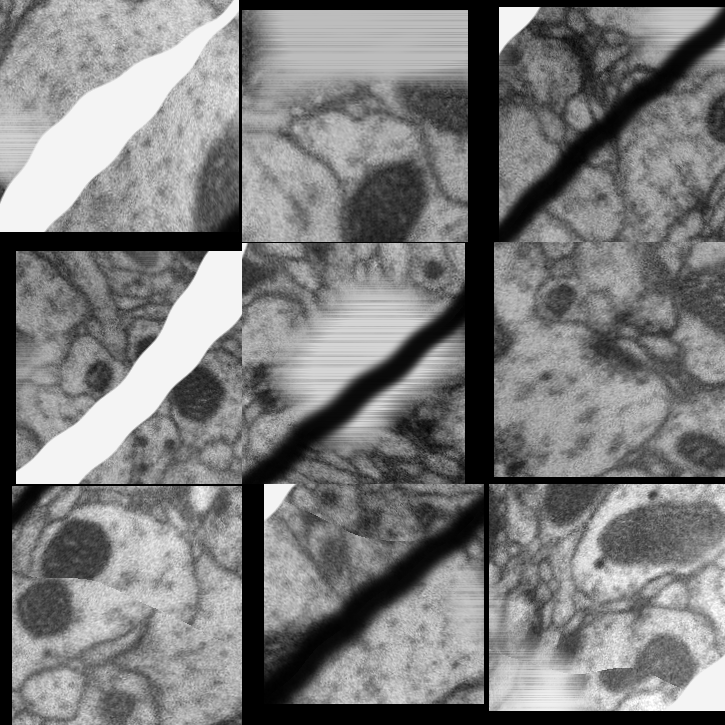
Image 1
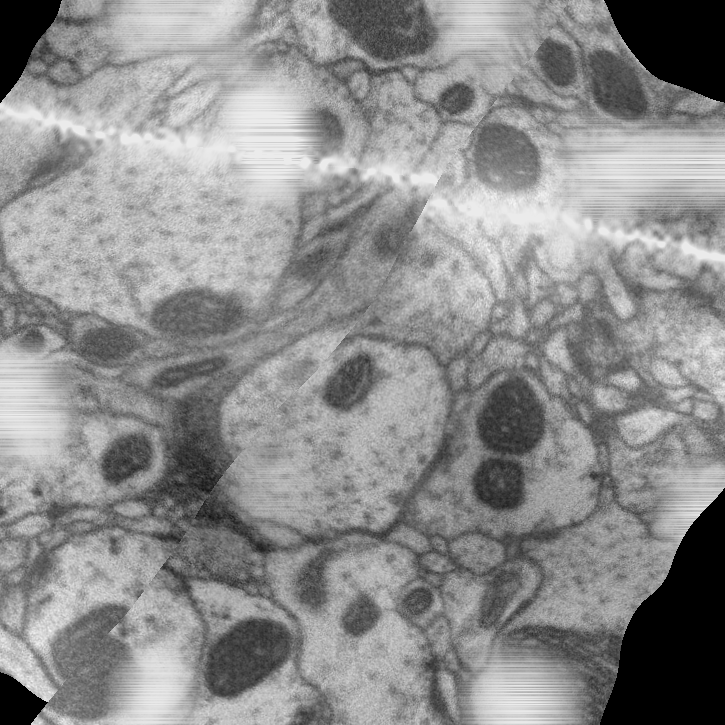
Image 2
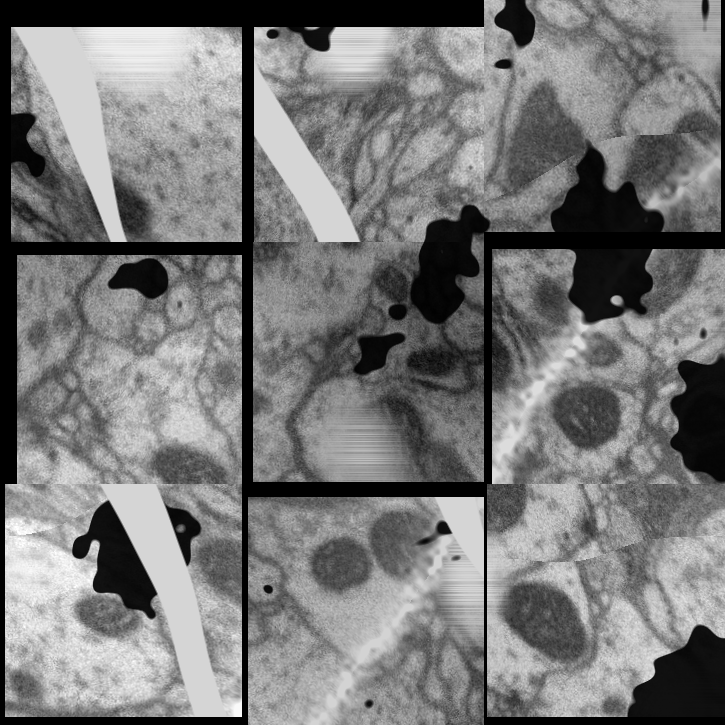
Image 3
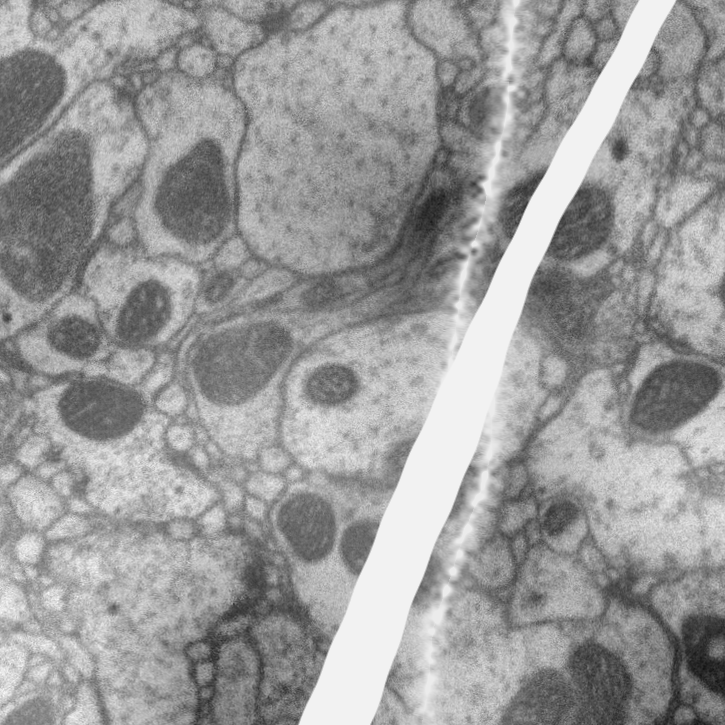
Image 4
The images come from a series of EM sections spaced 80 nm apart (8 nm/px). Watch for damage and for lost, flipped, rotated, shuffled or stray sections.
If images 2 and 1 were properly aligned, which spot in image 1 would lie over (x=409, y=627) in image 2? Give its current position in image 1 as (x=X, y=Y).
(x=560, y=329)

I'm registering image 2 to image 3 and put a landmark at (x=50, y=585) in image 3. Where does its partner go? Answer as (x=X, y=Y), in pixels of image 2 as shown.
(x=297, y=413)

